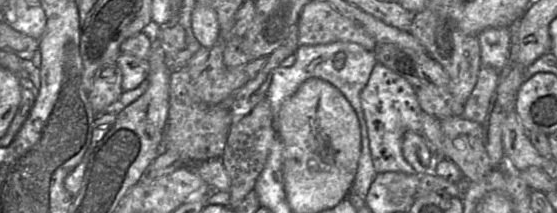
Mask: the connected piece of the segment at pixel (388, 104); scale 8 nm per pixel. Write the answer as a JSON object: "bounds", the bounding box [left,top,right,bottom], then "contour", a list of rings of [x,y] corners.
{"bounds":[360,62,421,174],"contour":[[[377,62],[368,82],[360,94],[364,117],[367,124],[369,147],[374,169],[377,174],[384,172],[416,173],[402,152],[404,134],[409,131],[421,132],[421,111],[416,92],[402,76]]]}

